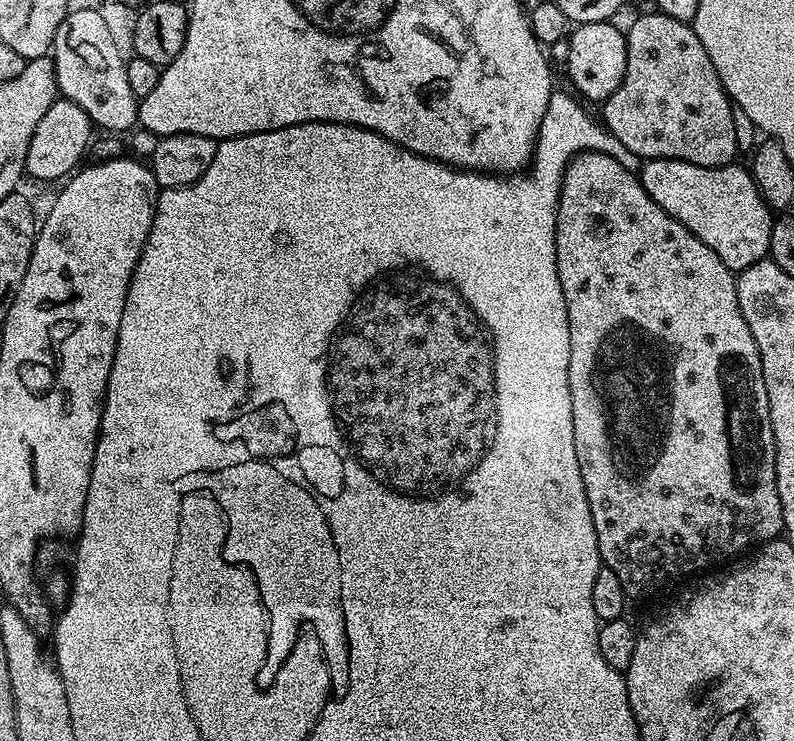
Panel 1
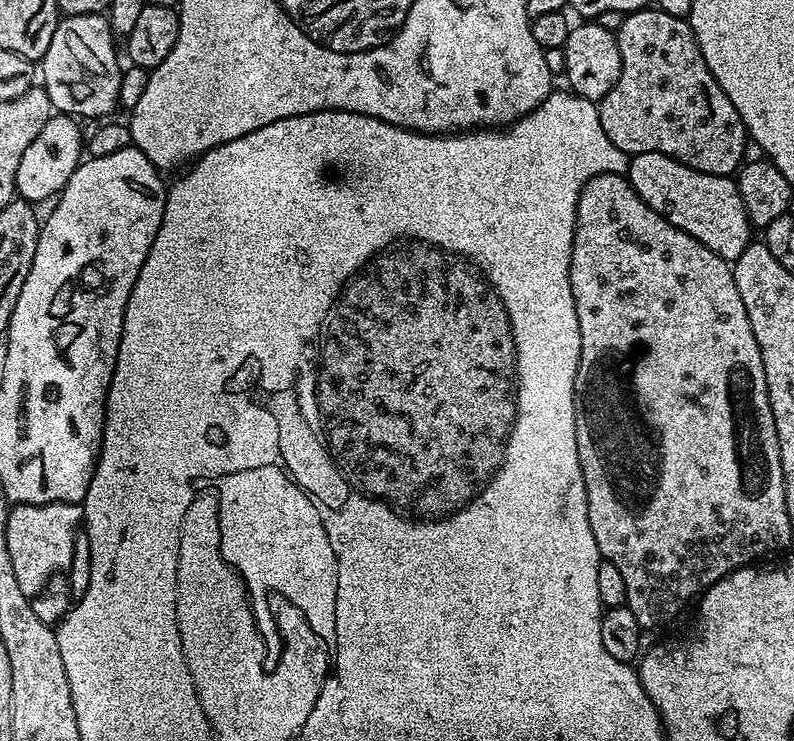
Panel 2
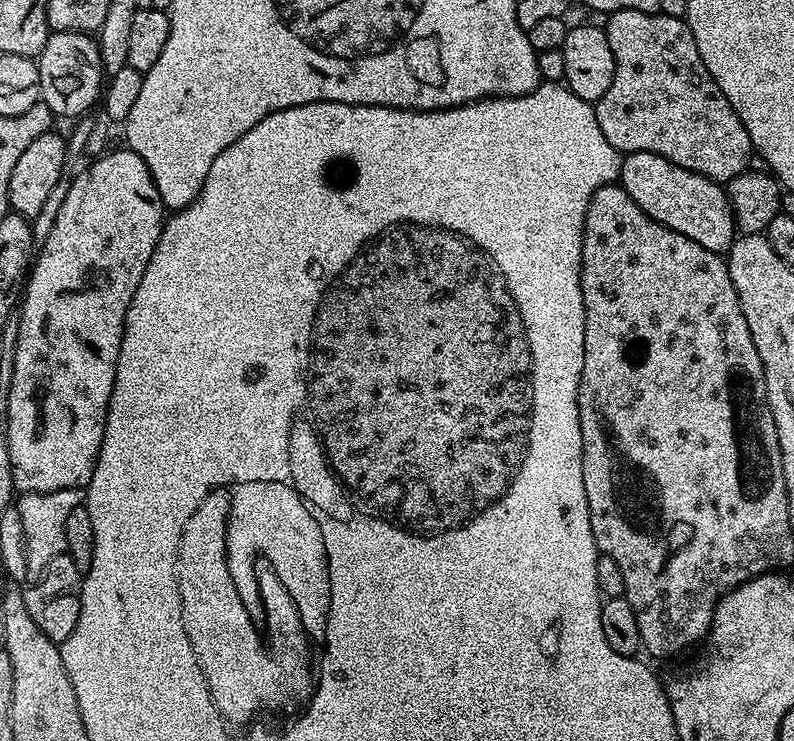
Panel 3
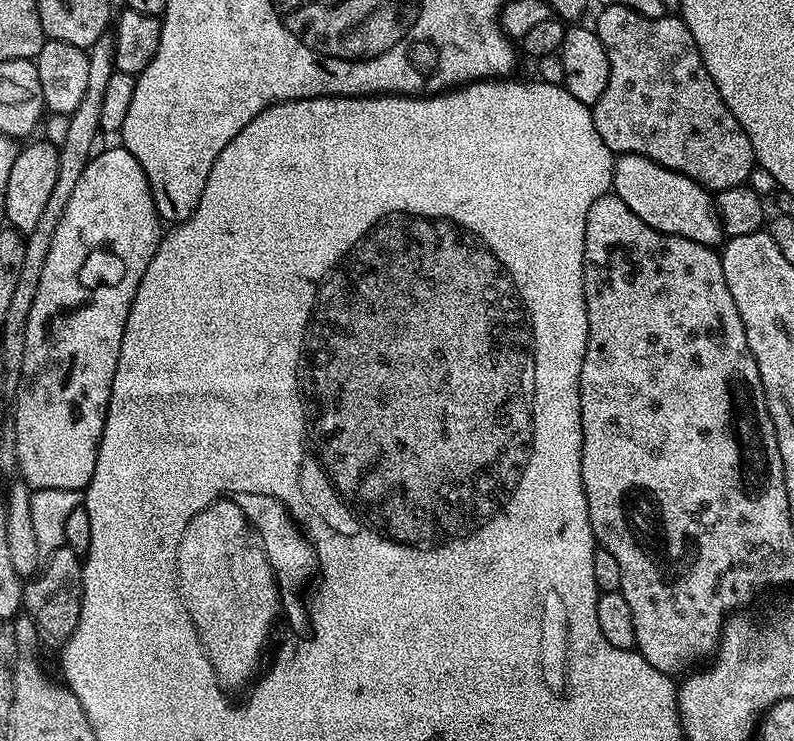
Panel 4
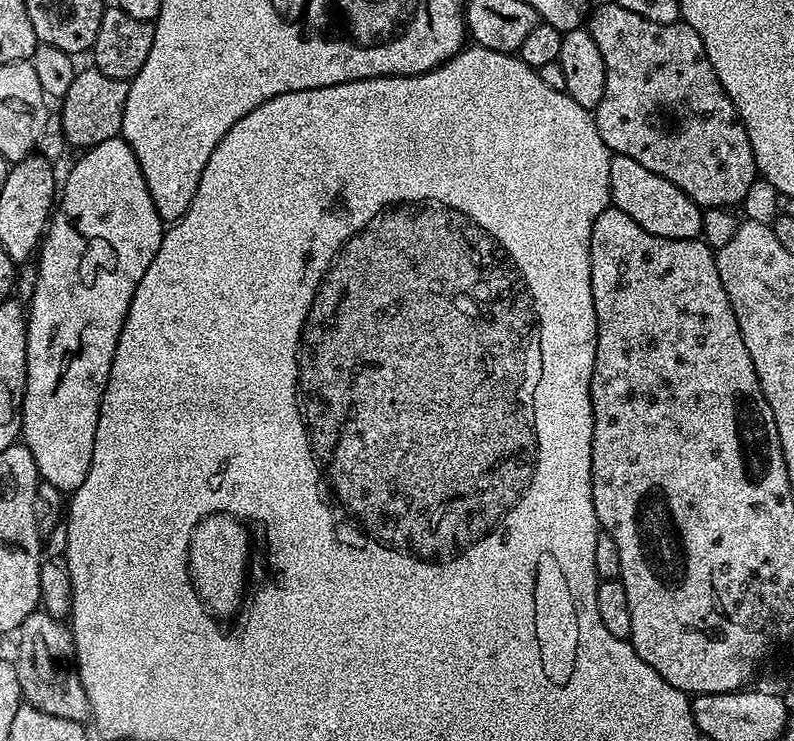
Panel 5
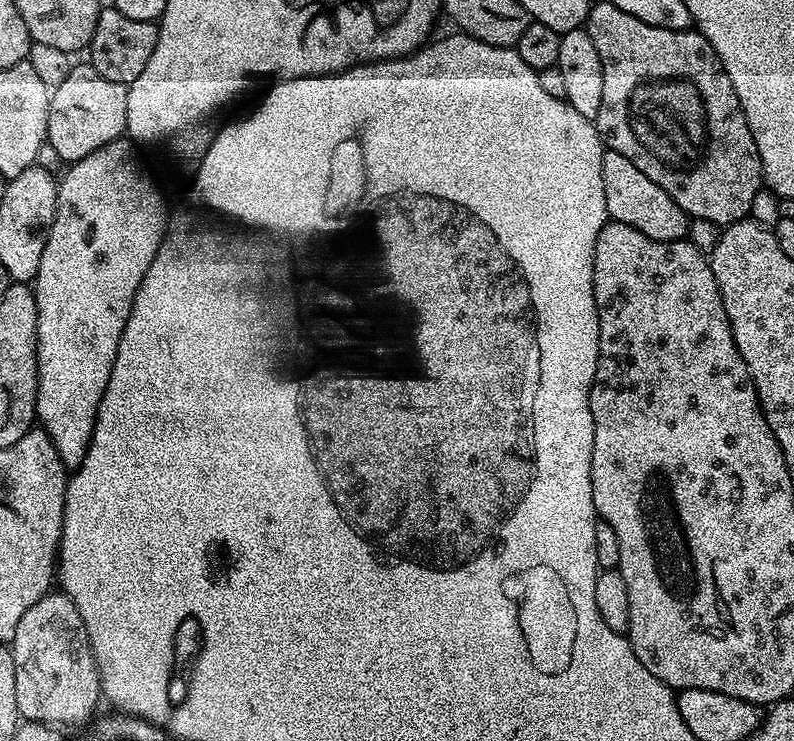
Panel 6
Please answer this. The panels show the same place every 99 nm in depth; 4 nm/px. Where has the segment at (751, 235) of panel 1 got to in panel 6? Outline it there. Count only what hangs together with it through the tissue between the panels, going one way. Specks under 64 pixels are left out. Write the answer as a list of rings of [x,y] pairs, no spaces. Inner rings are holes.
[[[605,151],[602,158],[602,186],[606,190],[606,210],[612,220],[622,222],[626,226],[634,226],[634,230],[642,230],[646,238],[661,240],[667,244],[671,240],[682,240],[687,237],[690,218],[658,186],[658,182],[650,182],[630,158],[622,158],[622,154]]]

